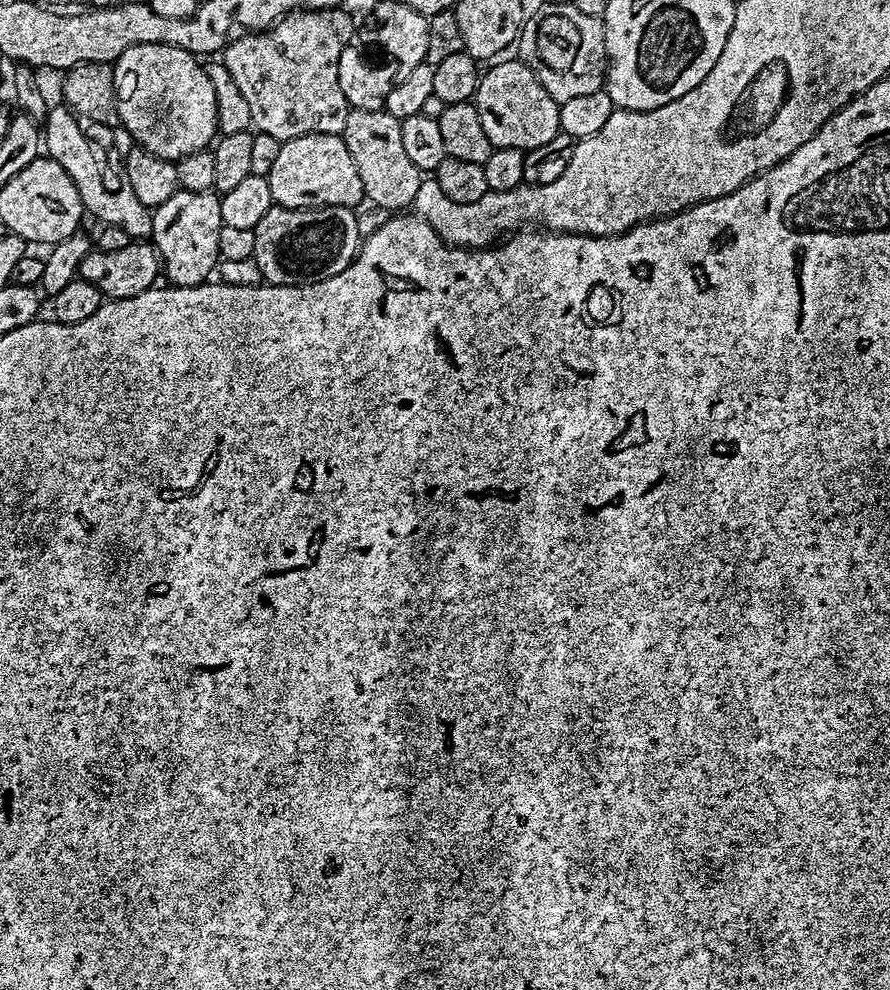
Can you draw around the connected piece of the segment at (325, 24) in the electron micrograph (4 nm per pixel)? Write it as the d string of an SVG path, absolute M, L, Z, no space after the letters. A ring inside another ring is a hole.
M330 2L308 8L301 6L295 5L267 26L234 25L218 53L219 59L224 59L223 67L236 79L237 87L252 103L255 131L266 136L283 138L308 129L339 129L346 117L336 75L342 54L353 43L358 28L356 20L344 4Z

